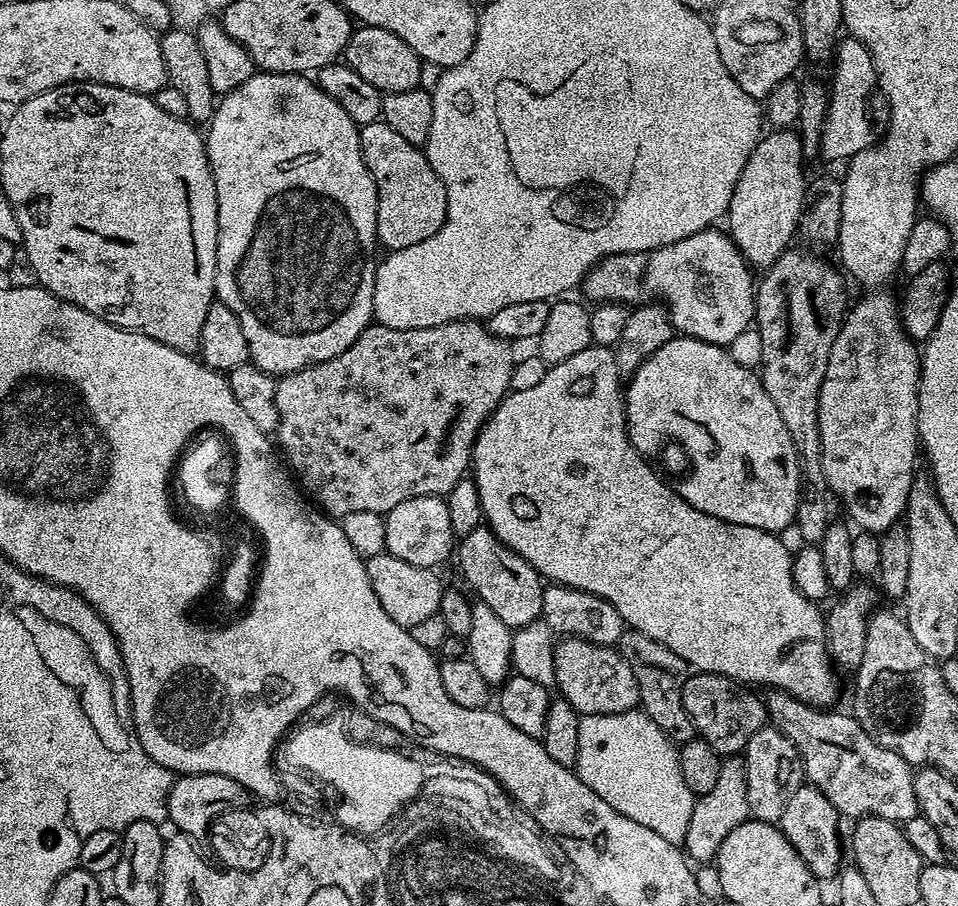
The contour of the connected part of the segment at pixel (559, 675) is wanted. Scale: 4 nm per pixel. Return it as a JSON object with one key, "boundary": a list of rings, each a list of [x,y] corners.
{"boundary":[[[569,636],[555,645],[553,670],[555,687],[560,688],[559,695],[569,700],[573,710],[581,716],[630,712],[639,705],[638,678],[634,678],[634,670],[615,647]]]}

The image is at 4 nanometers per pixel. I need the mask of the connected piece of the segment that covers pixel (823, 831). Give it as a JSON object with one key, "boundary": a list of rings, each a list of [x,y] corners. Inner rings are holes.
{"boundary":[[[807,782],[801,784],[798,790],[794,790],[790,802],[786,802],[786,810],[782,810],[782,818],[778,821],[780,833],[790,842],[790,846],[794,846],[794,850],[798,850],[798,858],[806,862],[806,866],[817,881],[831,881],[842,867],[840,823],[842,817],[830,802],[830,798],[826,798],[822,790]]]}

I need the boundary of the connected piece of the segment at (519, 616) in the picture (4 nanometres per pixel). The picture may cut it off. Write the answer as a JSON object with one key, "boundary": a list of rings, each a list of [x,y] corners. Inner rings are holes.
{"boundary":[[[481,526],[470,530],[470,534],[459,541],[458,556],[459,552],[460,572],[465,582],[476,591],[475,599],[490,606],[490,610],[494,610],[494,614],[498,614],[508,628],[517,630],[541,619],[545,585],[540,573],[510,546],[503,544],[491,528]]]}

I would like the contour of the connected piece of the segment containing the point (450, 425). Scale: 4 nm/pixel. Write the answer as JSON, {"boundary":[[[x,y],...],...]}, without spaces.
{"boundary":[[[461,318],[442,326],[426,326],[425,328],[391,328],[385,324],[373,322],[368,325],[366,330],[362,330],[362,334],[358,334],[354,346],[342,350],[342,354],[338,354],[338,358],[311,364],[276,380],[276,401],[280,415],[279,451],[282,453],[287,467],[294,473],[299,487],[327,515],[333,518],[355,514],[357,510],[374,510],[386,514],[390,510],[394,510],[394,506],[398,506],[398,502],[406,502],[410,498],[422,498],[423,496],[446,498],[450,494],[450,490],[454,490],[454,486],[460,480],[465,479],[466,473],[469,471],[472,447],[476,445],[476,435],[484,427],[493,410],[504,401],[504,397],[510,391],[510,374],[514,363],[512,348],[513,345],[509,341],[503,340],[501,336],[495,336],[476,318]]]}

